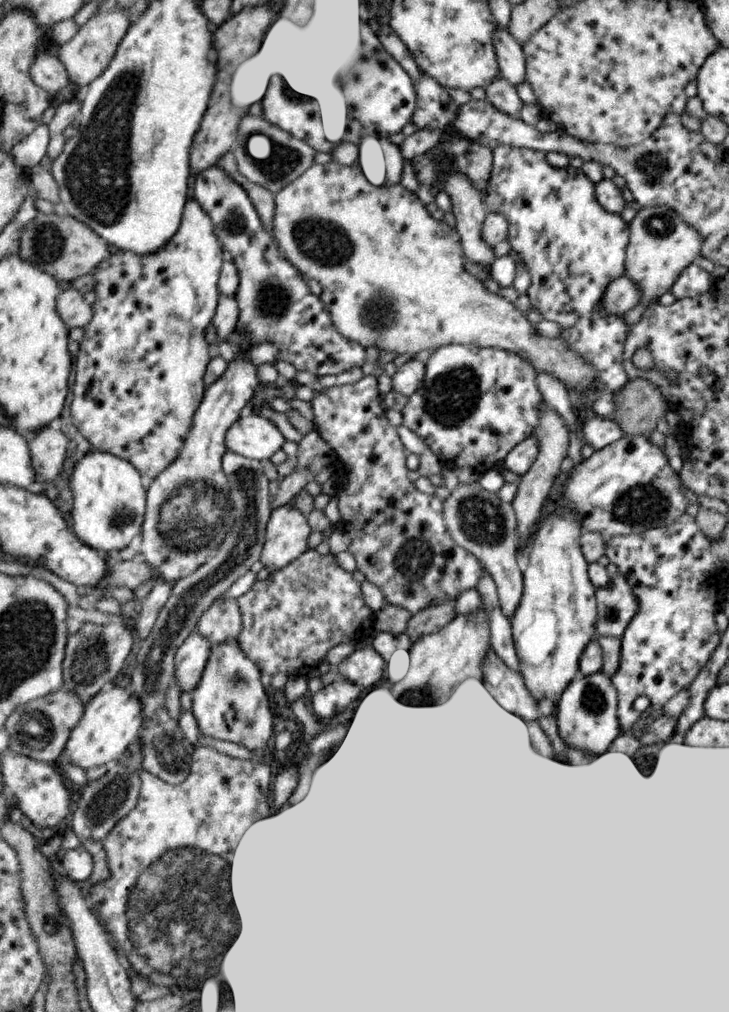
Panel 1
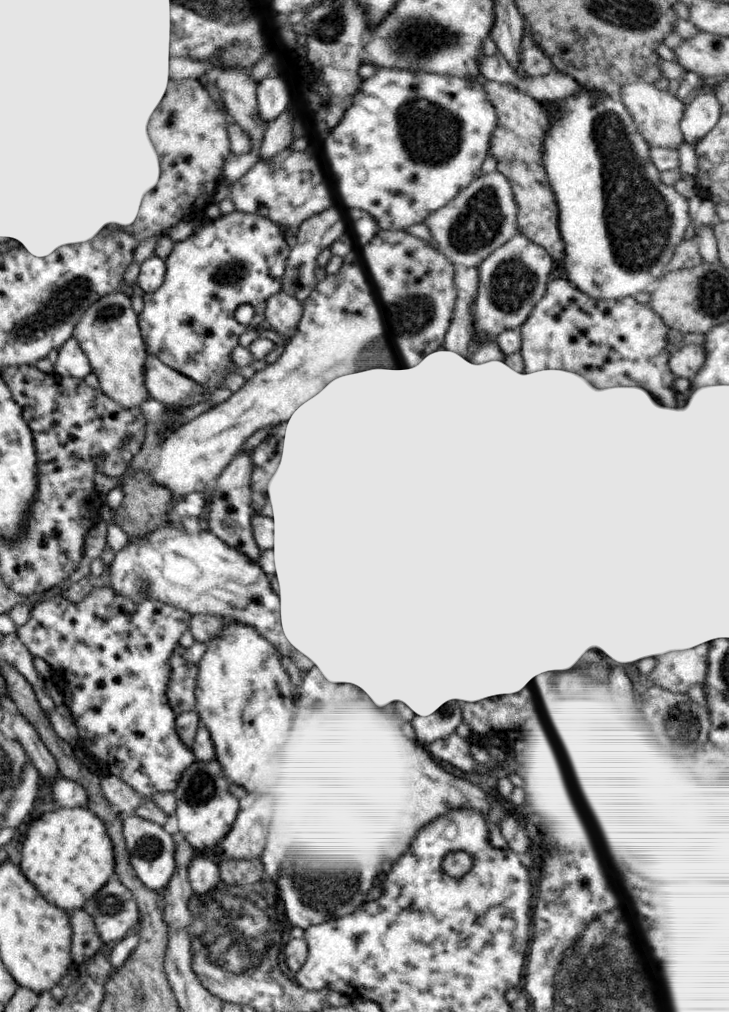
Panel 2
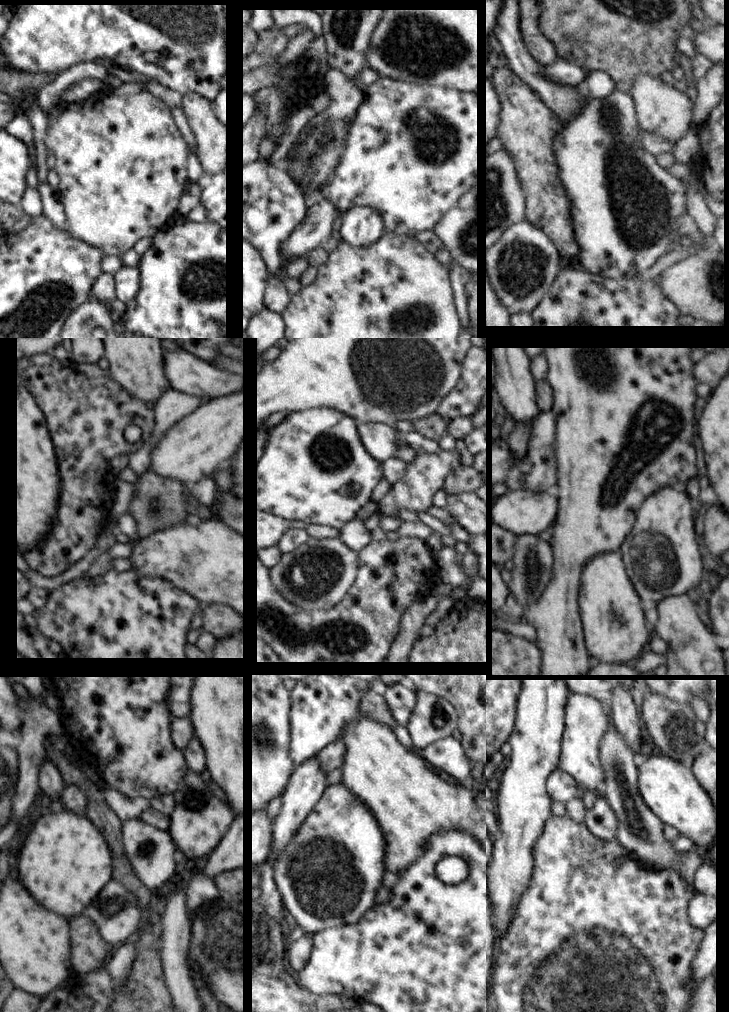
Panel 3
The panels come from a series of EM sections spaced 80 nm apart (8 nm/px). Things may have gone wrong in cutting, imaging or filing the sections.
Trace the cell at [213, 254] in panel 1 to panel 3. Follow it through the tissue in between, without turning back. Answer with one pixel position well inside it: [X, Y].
[623, 381]

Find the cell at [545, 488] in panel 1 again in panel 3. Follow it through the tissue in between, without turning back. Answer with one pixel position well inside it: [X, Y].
[237, 512]

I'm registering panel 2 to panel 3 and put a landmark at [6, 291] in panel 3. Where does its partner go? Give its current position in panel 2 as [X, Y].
[30, 285]

